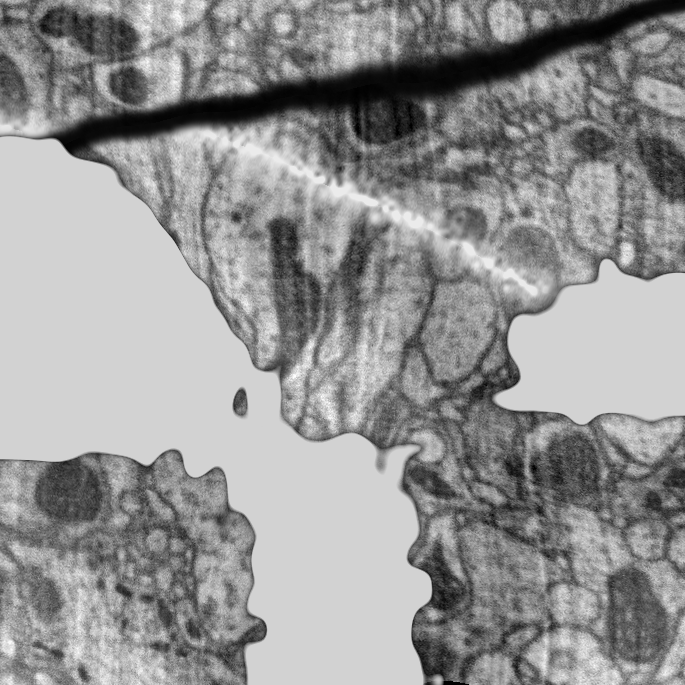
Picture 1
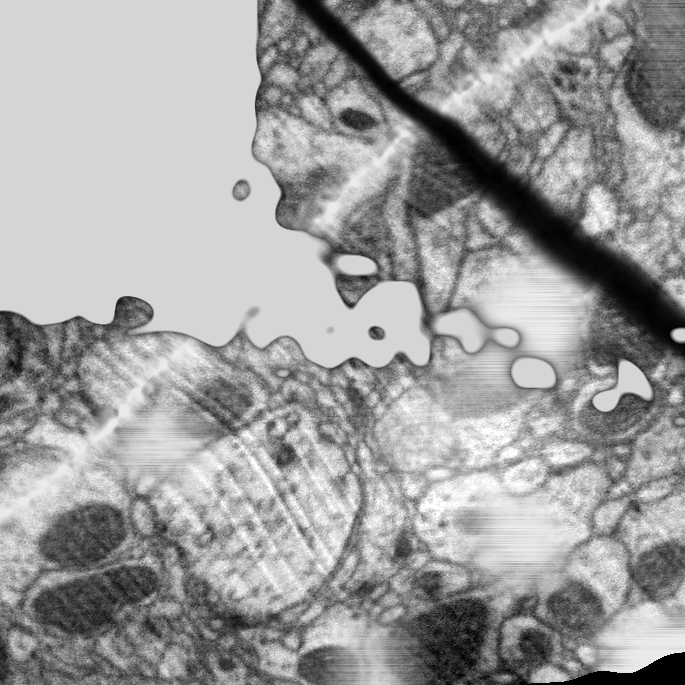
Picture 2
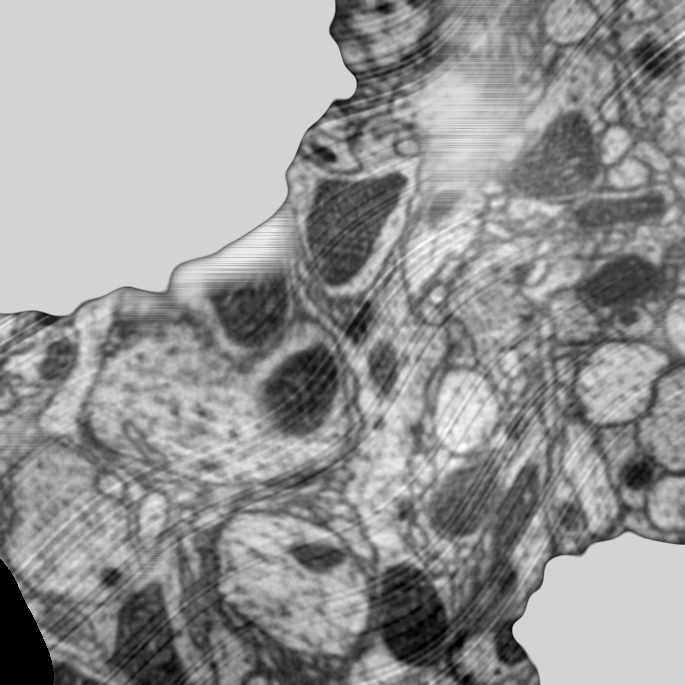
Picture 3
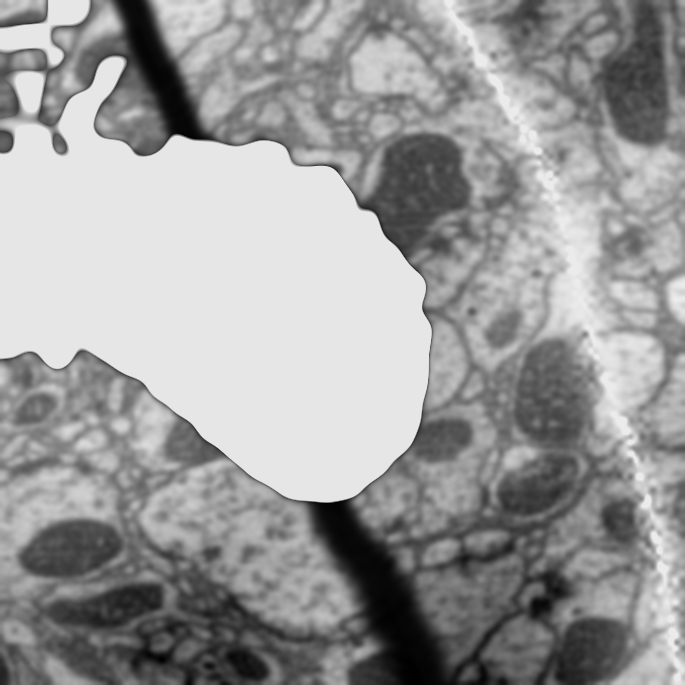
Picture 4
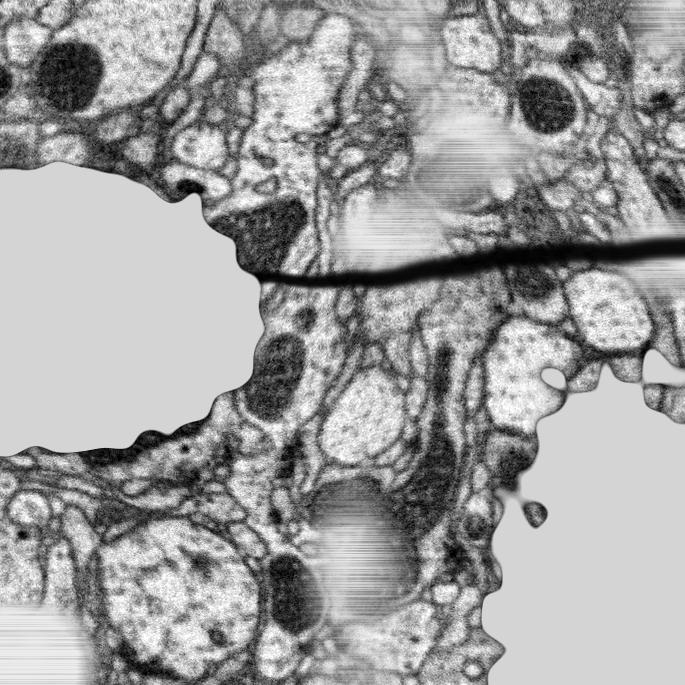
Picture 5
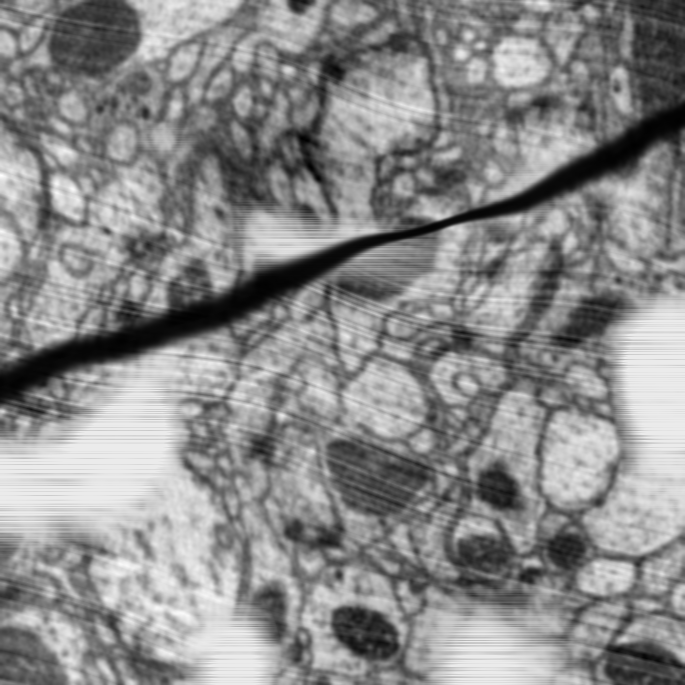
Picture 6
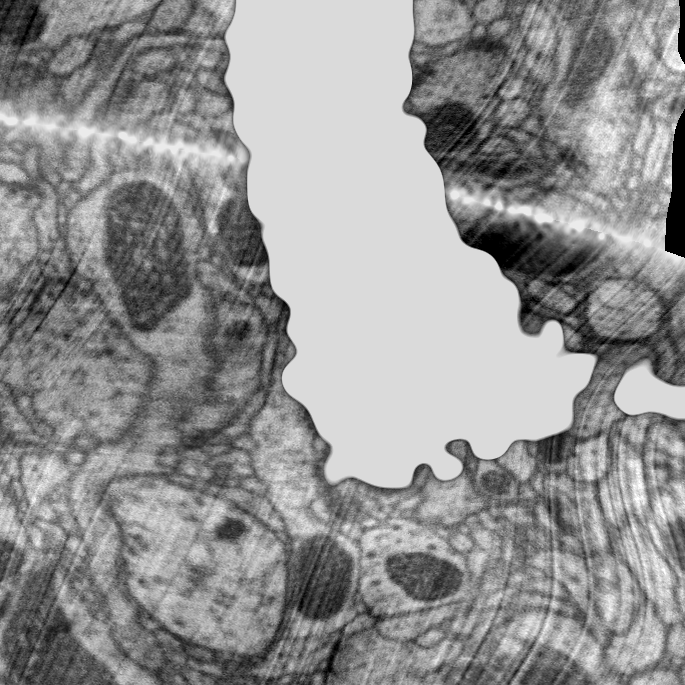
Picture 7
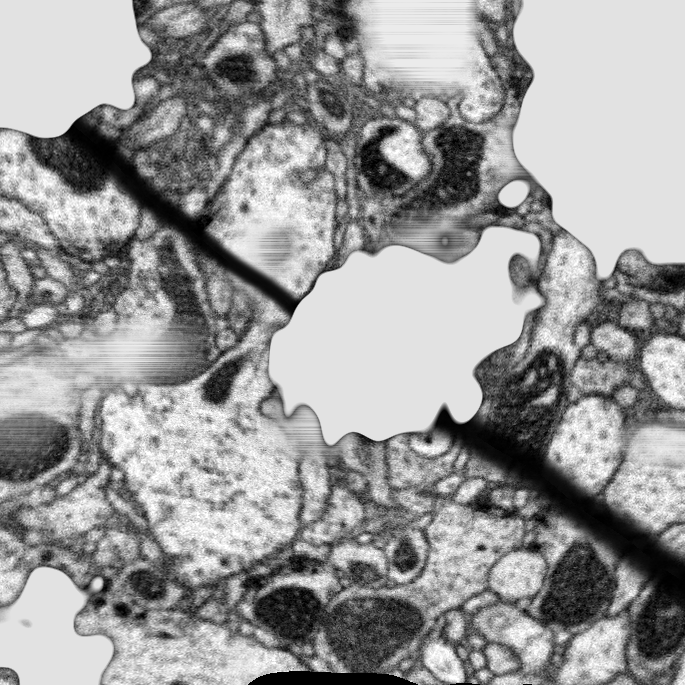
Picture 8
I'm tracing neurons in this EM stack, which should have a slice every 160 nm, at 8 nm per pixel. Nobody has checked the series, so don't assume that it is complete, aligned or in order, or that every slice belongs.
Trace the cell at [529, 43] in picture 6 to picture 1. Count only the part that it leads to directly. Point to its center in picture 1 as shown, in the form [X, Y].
[507, 21]

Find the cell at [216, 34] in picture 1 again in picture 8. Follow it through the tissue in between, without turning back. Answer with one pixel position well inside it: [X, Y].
[182, 20]

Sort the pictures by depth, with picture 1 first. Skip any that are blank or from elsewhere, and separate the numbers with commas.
1, 8, 4, 2, 6, 7, 3, 5

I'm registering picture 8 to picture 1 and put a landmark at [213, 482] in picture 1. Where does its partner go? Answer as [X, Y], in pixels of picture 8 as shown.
[170, 441]

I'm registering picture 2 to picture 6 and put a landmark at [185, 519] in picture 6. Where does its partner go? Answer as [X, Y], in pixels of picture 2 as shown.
[309, 477]

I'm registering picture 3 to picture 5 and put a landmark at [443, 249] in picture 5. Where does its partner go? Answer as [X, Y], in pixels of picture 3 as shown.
[536, 239]

